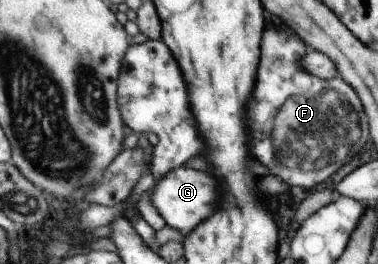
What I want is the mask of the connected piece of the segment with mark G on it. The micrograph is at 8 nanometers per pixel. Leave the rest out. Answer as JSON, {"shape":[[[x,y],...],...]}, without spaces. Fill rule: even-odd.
{"shape":[[[181,166],[172,169],[170,173],[166,173],[162,179],[155,182],[154,187],[149,190],[150,197],[147,198],[149,203],[158,209],[158,213],[167,225],[177,229],[183,235],[190,234],[190,231],[200,221],[204,221],[206,217],[210,217],[216,211],[220,183],[216,177],[212,179],[212,175],[208,171],[195,171]],[[212,183],[214,183],[214,189],[212,189]]]}

